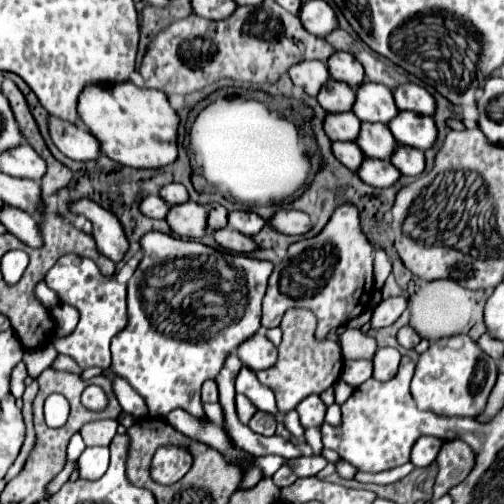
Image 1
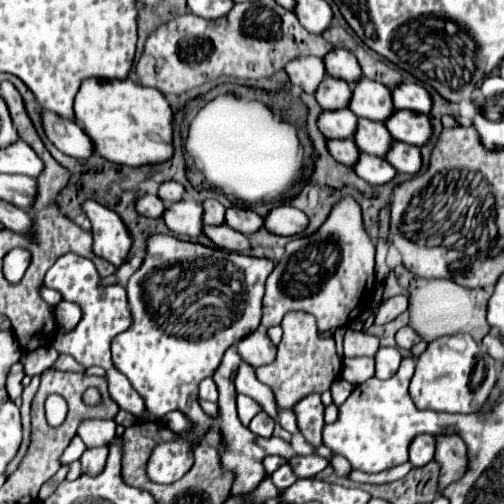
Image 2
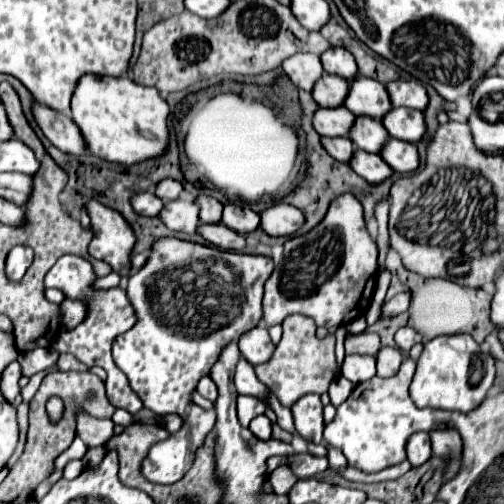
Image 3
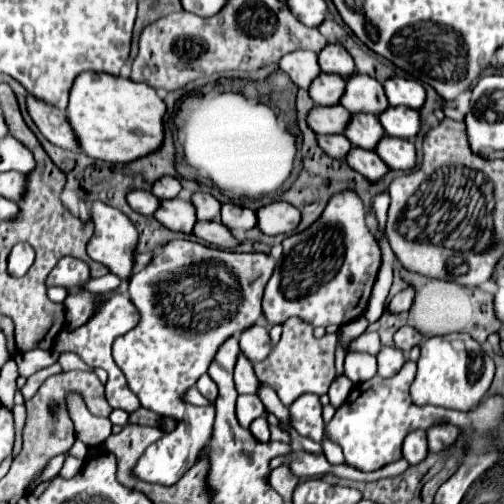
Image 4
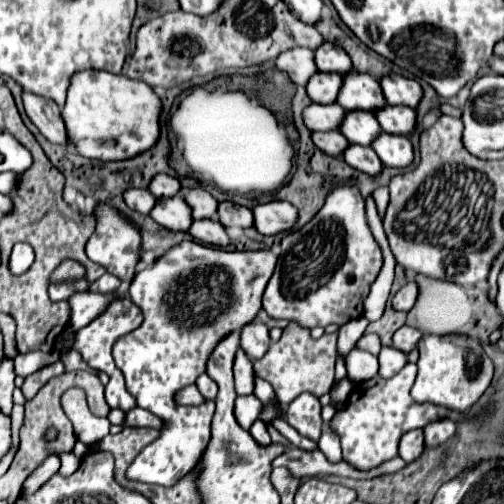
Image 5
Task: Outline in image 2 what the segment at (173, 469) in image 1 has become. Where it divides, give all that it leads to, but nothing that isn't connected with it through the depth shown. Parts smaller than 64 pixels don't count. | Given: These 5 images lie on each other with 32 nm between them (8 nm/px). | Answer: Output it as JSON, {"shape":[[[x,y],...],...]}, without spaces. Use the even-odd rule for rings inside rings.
{"shape":[[[152,236],[148,240],[148,254],[138,272],[128,280],[128,302],[132,310],[132,326],[118,334],[112,342],[114,366],[128,376],[132,388],[142,396],[146,410],[154,416],[166,416],[180,410],[194,424],[188,432],[180,432],[176,440],[158,444],[146,464],[146,476],[158,484],[172,484],[180,480],[194,464],[194,448],[202,442],[206,430],[212,428],[214,418],[208,416],[196,402],[198,384],[202,378],[212,376],[224,348],[240,342],[248,332],[256,330],[262,318],[264,282],[270,276],[274,264],[268,258],[254,258],[236,252],[214,250],[196,242],[184,242],[174,236]]]}

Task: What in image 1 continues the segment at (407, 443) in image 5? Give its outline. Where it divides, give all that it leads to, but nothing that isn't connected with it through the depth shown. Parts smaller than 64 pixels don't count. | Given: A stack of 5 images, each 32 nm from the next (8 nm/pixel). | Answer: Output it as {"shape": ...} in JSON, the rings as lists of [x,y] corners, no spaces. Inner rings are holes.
{"shape":[[[420,436],[420,440],[414,442],[410,462],[418,468],[424,468],[426,464],[432,464],[436,460],[436,452],[440,450],[442,440],[434,436]]]}

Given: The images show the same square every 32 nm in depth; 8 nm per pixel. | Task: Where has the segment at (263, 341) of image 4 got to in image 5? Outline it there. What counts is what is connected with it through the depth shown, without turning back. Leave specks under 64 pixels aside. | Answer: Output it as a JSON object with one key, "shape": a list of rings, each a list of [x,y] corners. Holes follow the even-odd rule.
{"shape":[[[250,322],[242,328],[242,338],[240,346],[252,360],[258,360],[258,356],[264,356],[264,352],[270,346],[270,336],[268,336],[268,326],[262,322]]]}

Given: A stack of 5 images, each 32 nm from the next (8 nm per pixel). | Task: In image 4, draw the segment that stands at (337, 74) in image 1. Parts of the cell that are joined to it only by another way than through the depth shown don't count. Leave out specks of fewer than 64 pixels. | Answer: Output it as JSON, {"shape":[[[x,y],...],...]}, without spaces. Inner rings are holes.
{"shape":[[[326,44],[318,52],[318,64],[320,64],[322,72],[338,74],[342,78],[348,78],[348,74],[354,72],[352,58],[348,56],[348,52],[340,44]]]}

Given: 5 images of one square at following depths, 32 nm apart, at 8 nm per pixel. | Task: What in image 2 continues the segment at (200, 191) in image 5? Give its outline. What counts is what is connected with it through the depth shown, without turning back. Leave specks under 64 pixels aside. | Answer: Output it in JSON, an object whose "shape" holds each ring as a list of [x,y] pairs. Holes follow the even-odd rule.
{"shape":[[[208,198],[202,202],[202,208],[204,208],[204,214],[202,214],[204,224],[208,224],[208,226],[224,224],[224,206],[218,200]]]}

